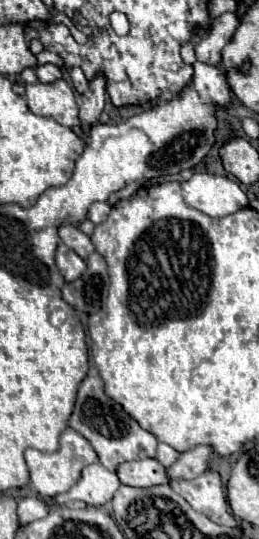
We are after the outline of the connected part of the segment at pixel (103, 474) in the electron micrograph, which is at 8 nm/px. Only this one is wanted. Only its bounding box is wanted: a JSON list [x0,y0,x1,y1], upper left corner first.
[54,462,120,506]

